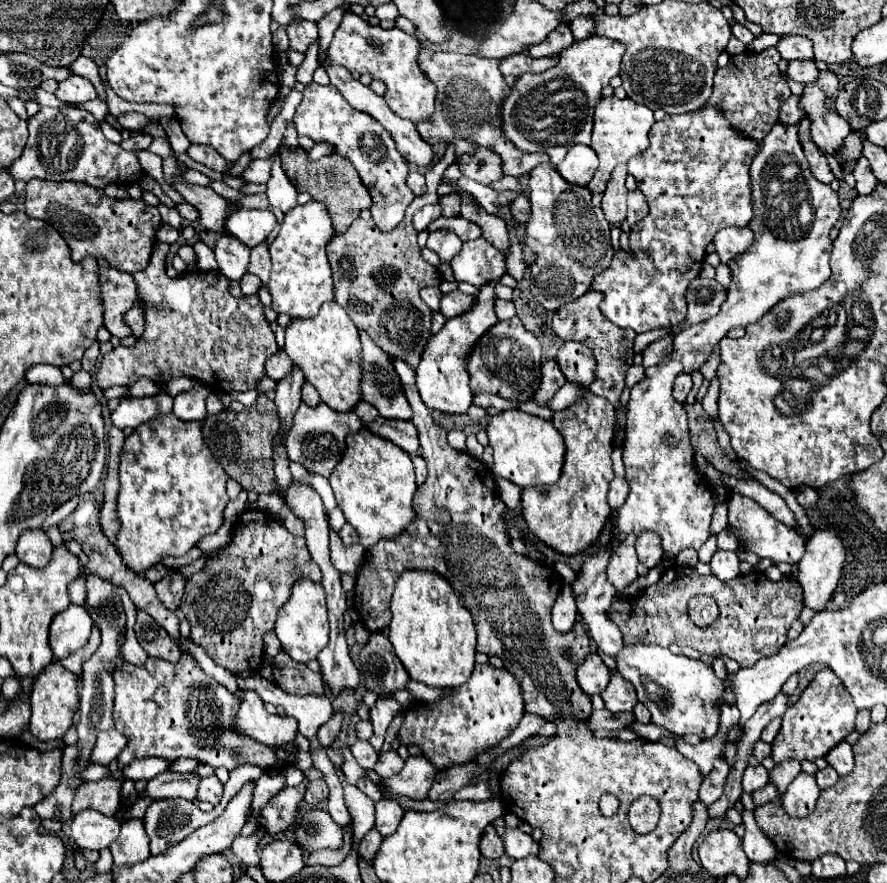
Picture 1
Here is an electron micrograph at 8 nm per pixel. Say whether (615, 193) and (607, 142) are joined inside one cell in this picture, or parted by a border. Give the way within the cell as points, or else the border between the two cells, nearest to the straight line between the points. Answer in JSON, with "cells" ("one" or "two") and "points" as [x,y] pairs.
{"cells":"two","points":[[603,195],[604,190],[608,185],[608,180],[611,176],[612,170],[614,170],[614,168],[618,164],[627,163]]}

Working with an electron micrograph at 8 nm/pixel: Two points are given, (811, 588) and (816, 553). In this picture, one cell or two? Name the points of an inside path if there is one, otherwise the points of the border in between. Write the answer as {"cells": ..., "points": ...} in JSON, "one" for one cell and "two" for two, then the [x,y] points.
{"cells":"one","points":[[814,571]]}

